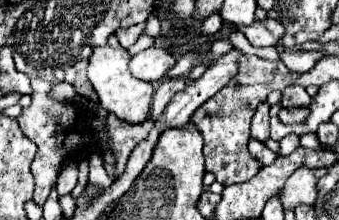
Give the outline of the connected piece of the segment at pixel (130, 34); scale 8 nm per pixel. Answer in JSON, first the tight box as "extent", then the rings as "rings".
{"extent":[116,23,144,49],"rings":[[[142,23],[142,25],[134,25],[134,27],[130,27],[130,29],[118,29],[118,31],[116,31],[116,37],[118,37],[120,45],[122,45],[124,49],[128,49],[128,47],[142,35],[142,29],[144,29],[144,23]]]}

